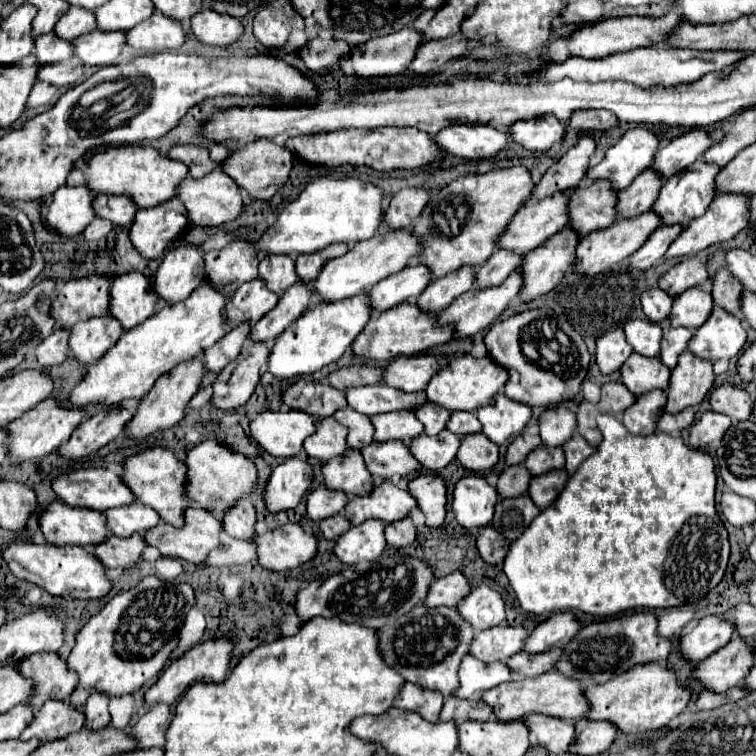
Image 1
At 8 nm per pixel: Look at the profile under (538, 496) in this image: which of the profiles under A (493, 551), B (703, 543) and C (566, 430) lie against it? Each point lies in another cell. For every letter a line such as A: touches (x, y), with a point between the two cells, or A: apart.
A: apart
B: touches (558, 494)
C: apart

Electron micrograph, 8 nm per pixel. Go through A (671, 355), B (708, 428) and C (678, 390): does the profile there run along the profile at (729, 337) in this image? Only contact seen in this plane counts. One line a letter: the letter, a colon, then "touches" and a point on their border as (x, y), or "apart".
A: touches (688, 341)
B: apart
C: touches (698, 356)

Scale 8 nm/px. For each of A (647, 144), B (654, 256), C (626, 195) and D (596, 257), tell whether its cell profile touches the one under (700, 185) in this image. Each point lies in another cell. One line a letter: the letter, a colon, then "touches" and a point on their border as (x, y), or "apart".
A: apart
B: touches (674, 224)
C: touches (658, 194)
D: touches (658, 215)

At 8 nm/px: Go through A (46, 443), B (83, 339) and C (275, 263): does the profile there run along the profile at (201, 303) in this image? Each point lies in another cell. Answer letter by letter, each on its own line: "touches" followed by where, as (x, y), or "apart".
A: touches (75, 406)
B: touches (107, 351)
C: apart

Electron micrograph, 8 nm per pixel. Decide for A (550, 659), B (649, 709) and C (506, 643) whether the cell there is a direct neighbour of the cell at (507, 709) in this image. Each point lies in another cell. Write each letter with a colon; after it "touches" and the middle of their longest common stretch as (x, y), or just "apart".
A: touches (536, 676)
B: touches (588, 701)
C: apart

